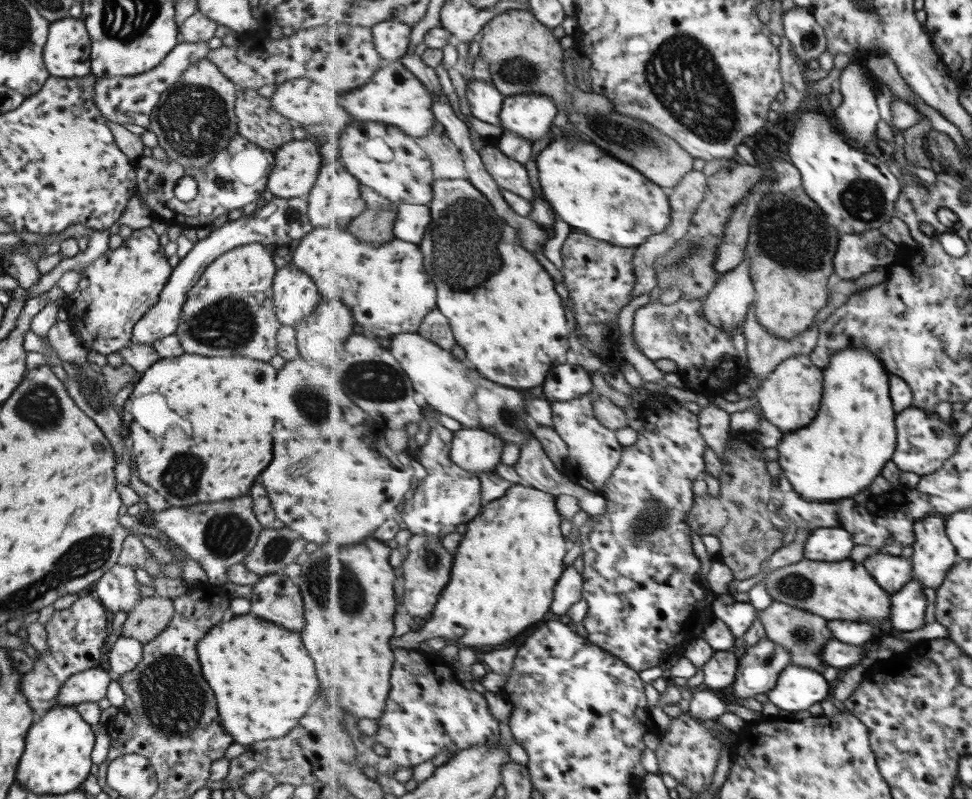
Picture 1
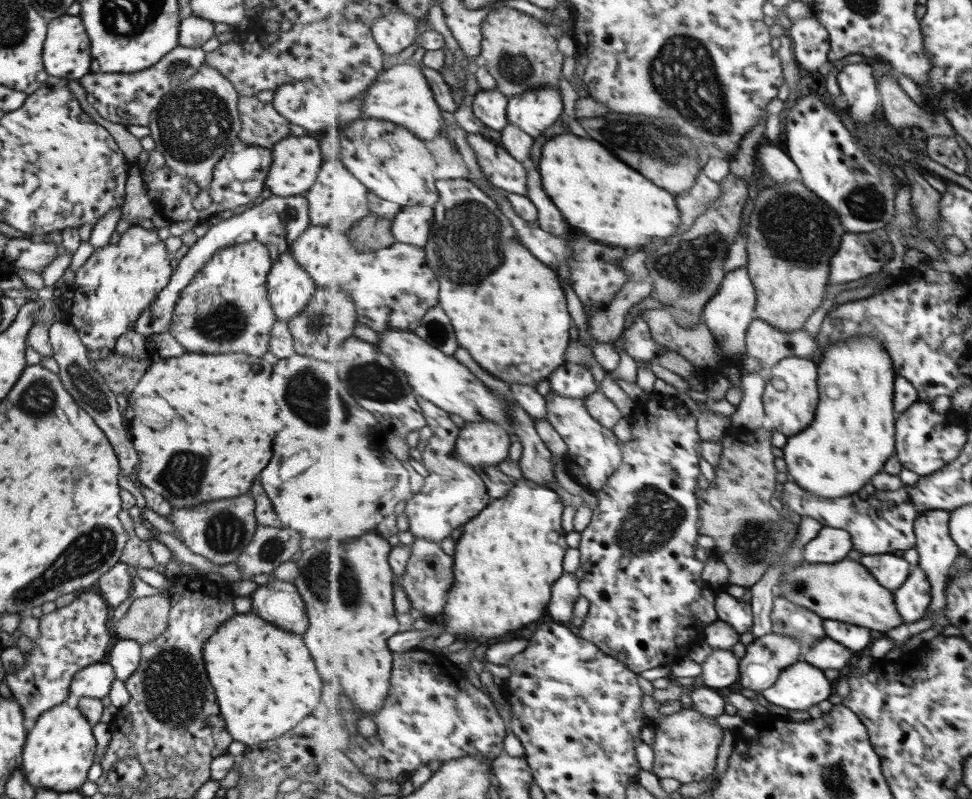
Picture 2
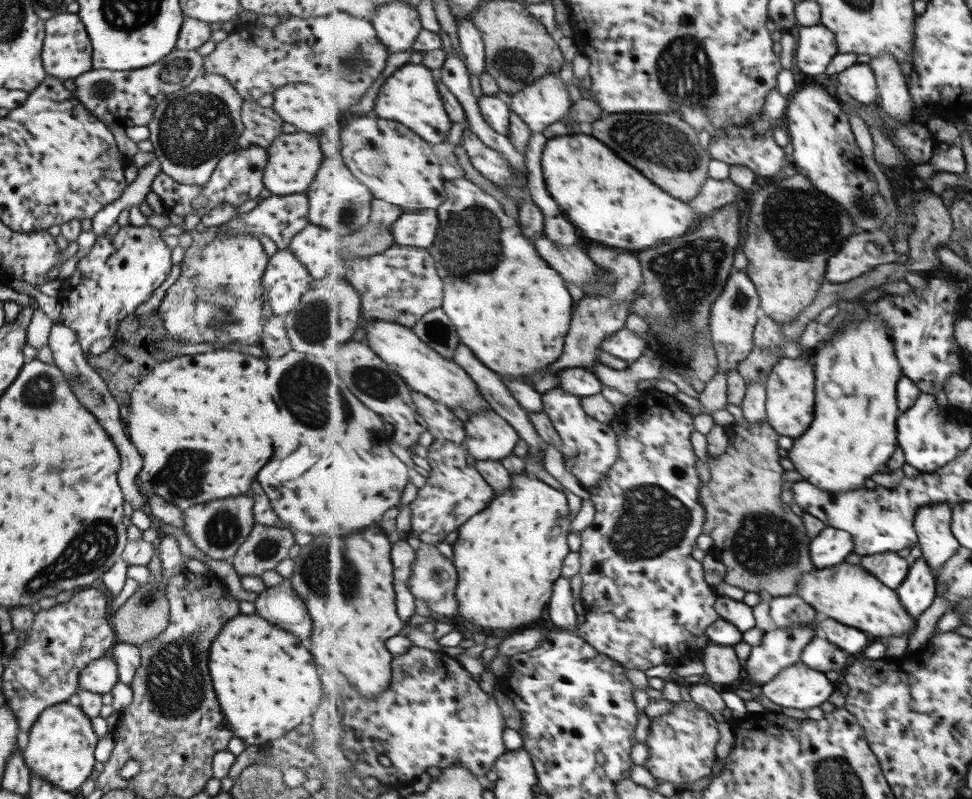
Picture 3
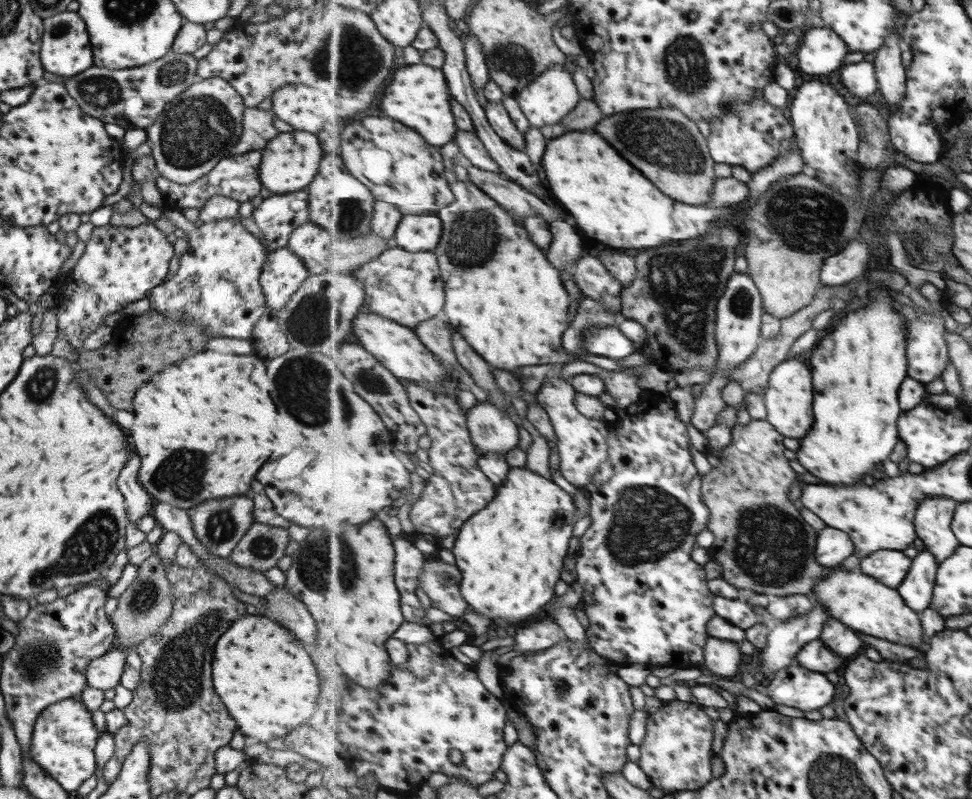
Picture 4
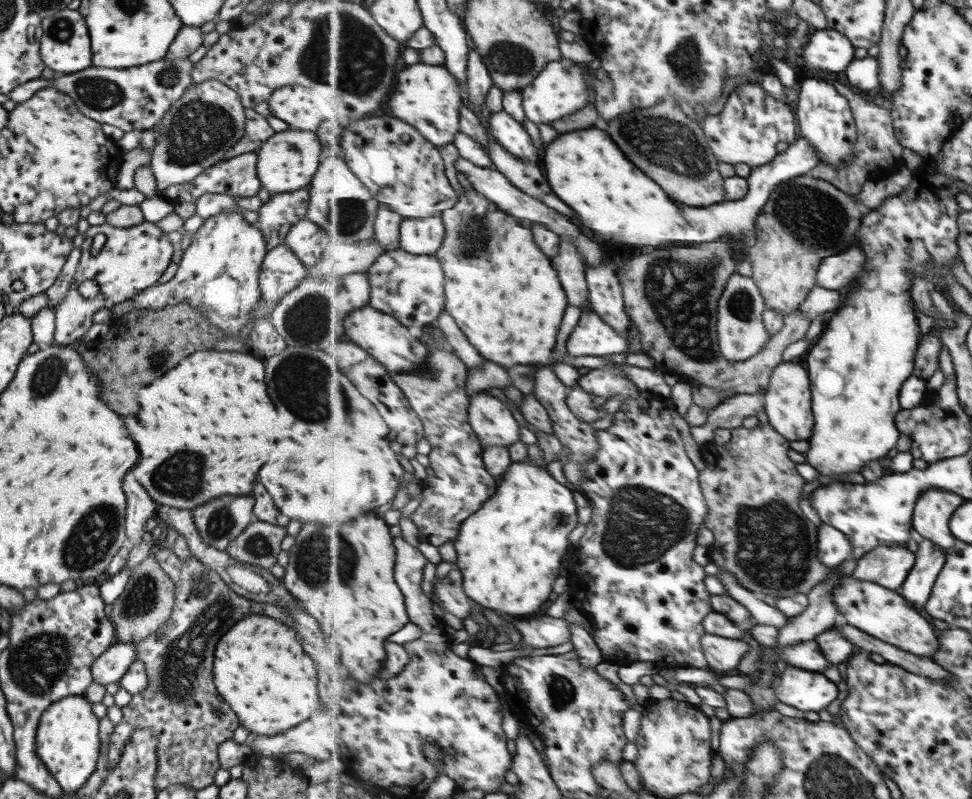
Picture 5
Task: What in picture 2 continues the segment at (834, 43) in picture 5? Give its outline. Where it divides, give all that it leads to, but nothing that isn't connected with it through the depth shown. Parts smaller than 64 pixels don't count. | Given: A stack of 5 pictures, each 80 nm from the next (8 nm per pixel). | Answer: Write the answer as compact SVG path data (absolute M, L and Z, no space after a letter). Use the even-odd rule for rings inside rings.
M814 15L805 19L789 20L787 22L787 34L794 40L794 49L798 63L811 73L817 74L817 70L830 61L829 53L832 49L830 32L823 26Z

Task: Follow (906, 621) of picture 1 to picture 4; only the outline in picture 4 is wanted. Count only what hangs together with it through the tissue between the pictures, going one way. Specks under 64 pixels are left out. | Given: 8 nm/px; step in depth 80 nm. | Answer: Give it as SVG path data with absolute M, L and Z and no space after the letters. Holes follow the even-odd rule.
M927 546L913 558L912 568L899 588L900 595L913 610L922 614L932 605L939 569L940 562Z

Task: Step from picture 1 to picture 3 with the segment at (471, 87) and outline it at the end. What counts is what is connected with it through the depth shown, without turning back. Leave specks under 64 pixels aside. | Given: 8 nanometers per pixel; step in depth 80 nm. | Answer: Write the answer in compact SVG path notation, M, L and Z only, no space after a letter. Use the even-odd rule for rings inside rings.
M483 93L478 99L485 120L499 132L499 134L508 137L511 136L511 116L513 110L511 110L509 98L503 95L489 96Z

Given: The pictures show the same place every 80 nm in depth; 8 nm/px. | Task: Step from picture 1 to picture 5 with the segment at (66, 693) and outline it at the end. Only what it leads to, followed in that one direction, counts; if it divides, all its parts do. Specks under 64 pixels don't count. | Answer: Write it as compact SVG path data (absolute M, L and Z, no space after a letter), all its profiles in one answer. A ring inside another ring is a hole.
M115 642L91 664L92 680L103 687L105 684L118 682L135 658L134 644Z

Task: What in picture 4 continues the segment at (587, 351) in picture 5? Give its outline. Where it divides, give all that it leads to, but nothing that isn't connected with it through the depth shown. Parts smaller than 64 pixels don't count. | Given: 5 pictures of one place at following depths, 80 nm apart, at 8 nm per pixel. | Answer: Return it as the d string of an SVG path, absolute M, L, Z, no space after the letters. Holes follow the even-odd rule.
M593 325L590 331L584 338L584 348L597 356L606 356L607 358L614 359L615 361L623 358L627 358L631 353L641 352L641 350L635 351L635 346L632 345L631 340L619 331L619 328L605 325Z

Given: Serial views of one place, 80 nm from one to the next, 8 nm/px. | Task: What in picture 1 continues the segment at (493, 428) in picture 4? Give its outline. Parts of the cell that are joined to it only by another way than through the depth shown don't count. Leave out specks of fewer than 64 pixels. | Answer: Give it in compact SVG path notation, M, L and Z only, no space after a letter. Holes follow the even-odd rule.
M461 428L455 432L452 452L453 462L475 474L495 471L502 463L506 442L487 430Z

